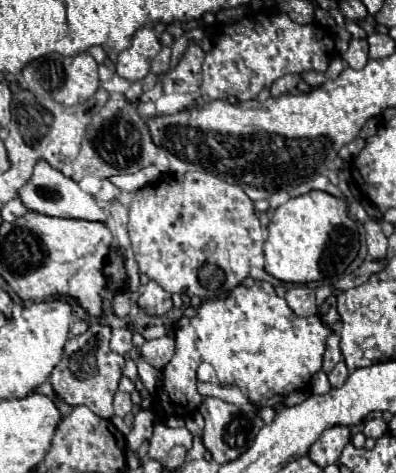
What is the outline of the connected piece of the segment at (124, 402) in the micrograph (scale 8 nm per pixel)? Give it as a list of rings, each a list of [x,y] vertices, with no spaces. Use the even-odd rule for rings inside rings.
[[[117,392],[117,394],[115,394],[115,414],[121,416],[121,418],[125,418],[125,416],[131,412],[131,408],[133,408],[133,404],[131,404],[129,394]]]

